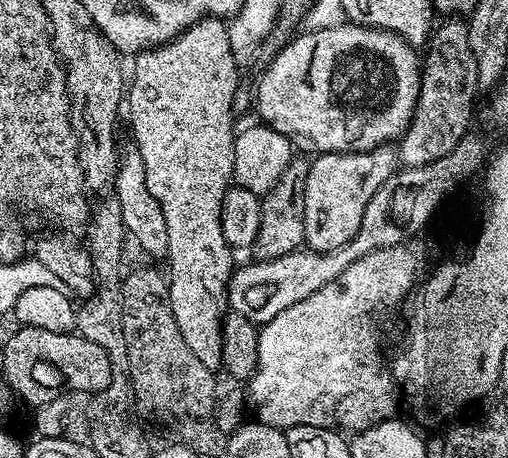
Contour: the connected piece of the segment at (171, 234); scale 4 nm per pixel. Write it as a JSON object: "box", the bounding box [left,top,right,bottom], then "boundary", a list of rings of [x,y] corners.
{"box":[126,19,242,370],"boundary":[[[223,19],[199,20],[168,43],[159,44],[156,48],[148,48],[139,53],[135,57],[136,69],[133,72],[131,69],[130,83],[126,88],[126,120],[128,116],[128,124],[132,127],[131,139],[138,146],[138,154],[142,154],[142,166],[146,166],[146,186],[150,186],[150,194],[154,194],[154,198],[158,198],[158,206],[162,206],[162,214],[166,218],[166,242],[168,243],[166,279],[168,282],[168,301],[172,307],[174,322],[178,322],[178,330],[182,330],[182,338],[186,338],[186,346],[190,346],[190,350],[194,350],[194,358],[198,358],[198,362],[202,362],[202,366],[213,370],[221,367],[221,352],[223,350],[221,323],[228,308],[228,283],[234,271],[234,263],[232,264],[234,250],[222,234],[220,211],[222,210],[224,195],[228,193],[234,180],[232,167],[234,166],[236,132],[234,127],[232,128],[232,116],[234,117],[232,102],[236,97],[237,88],[241,87],[242,84],[242,80],[240,80],[240,69],[242,68],[231,50],[227,30],[228,25]]]}

